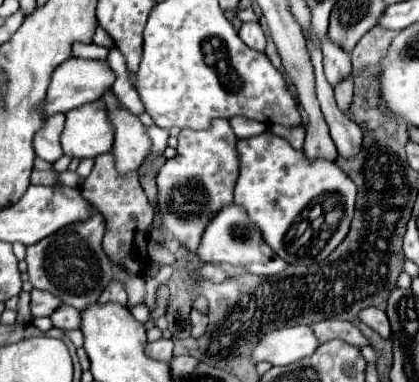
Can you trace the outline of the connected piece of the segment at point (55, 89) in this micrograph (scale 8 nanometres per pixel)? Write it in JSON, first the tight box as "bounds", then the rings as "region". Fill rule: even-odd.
{"bounds":[45,58,115,114],"region":[[[73,58],[63,62],[51,78],[47,98],[45,98],[45,114],[57,114],[57,112],[69,112],[73,108],[79,108],[87,102],[93,102],[103,96],[103,92],[111,90],[115,82],[115,72],[111,70],[107,60],[83,60],[83,58]]]}

